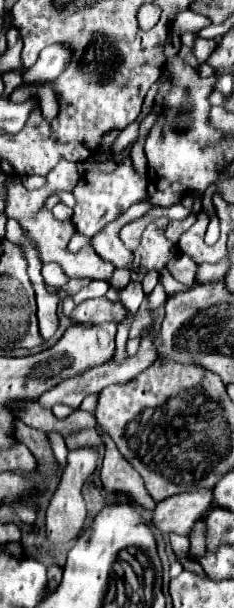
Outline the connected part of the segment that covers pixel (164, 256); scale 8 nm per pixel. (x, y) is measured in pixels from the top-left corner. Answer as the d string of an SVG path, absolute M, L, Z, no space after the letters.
M155 218L143 230L139 246L133 252L135 258L133 258L131 282L141 282L151 268L165 268L167 262L177 254L177 244L165 238L167 224L169 224L167 218Z

